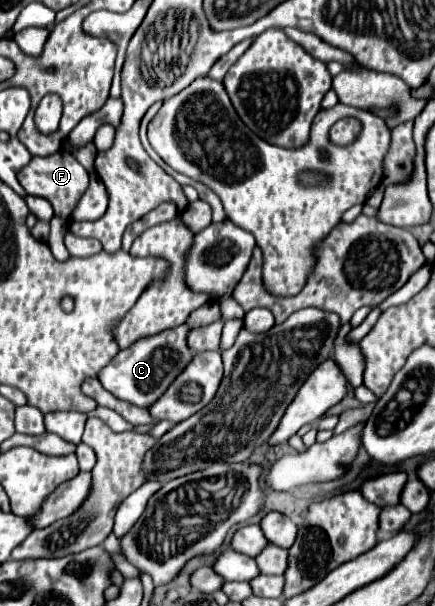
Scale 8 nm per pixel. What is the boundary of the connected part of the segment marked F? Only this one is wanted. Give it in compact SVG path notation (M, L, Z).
M63 150L45 158L33 156L31 162L19 172L19 184L25 188L27 194L49 200L55 210L55 216L67 220L71 214L71 208L75 208L75 204L79 202L79 198L85 194L89 186L89 172L75 160L71 152Z

